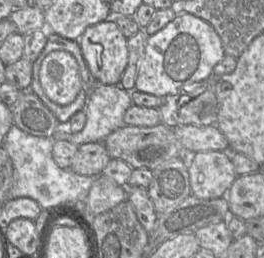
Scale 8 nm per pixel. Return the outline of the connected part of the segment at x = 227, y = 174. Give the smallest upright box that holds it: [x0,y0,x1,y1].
[184,151,237,199]

